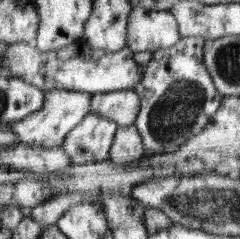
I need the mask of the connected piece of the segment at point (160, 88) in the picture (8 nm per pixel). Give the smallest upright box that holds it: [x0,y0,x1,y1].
[134,38,223,155]

